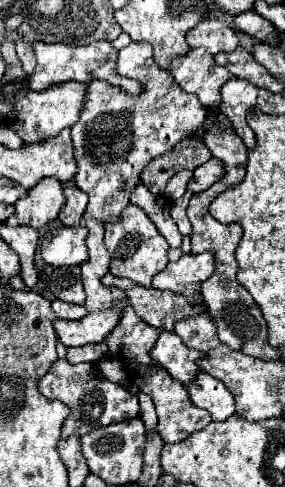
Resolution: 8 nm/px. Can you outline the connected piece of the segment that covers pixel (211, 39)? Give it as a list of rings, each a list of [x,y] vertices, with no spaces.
[[[205,19],[187,31],[187,45],[191,49],[203,47],[211,55],[221,51],[229,53],[237,47],[237,43],[239,43],[239,37],[235,37],[235,31],[217,19]]]

